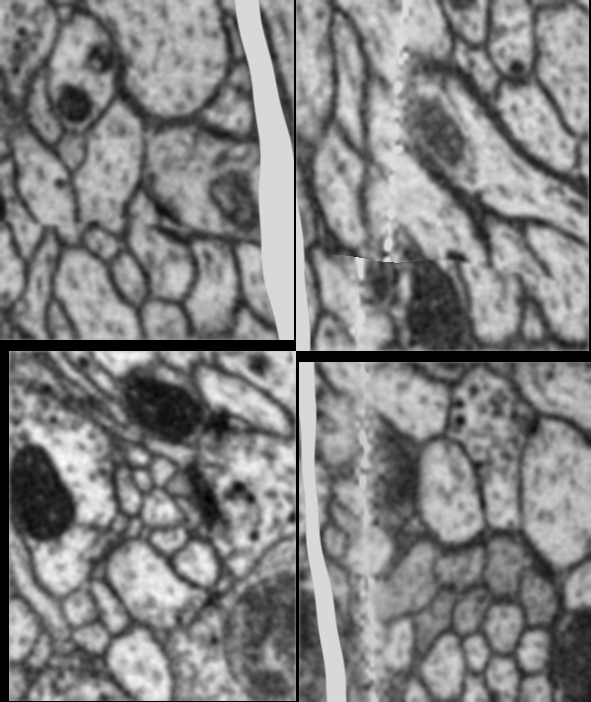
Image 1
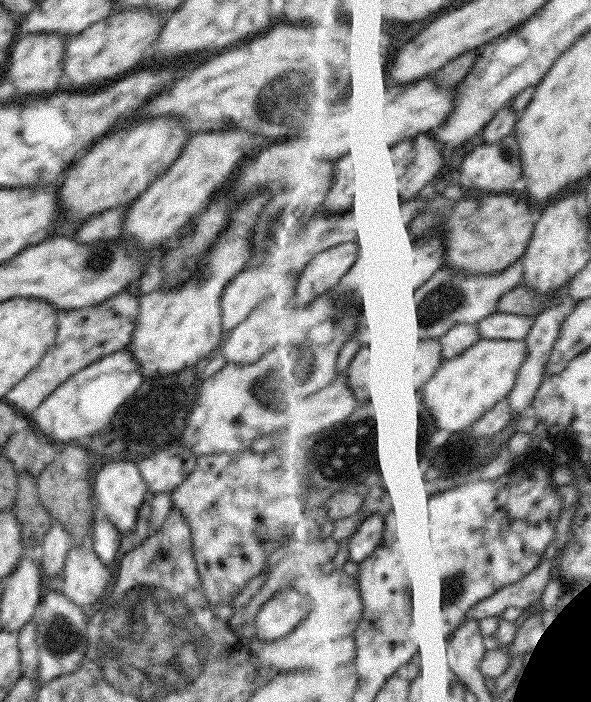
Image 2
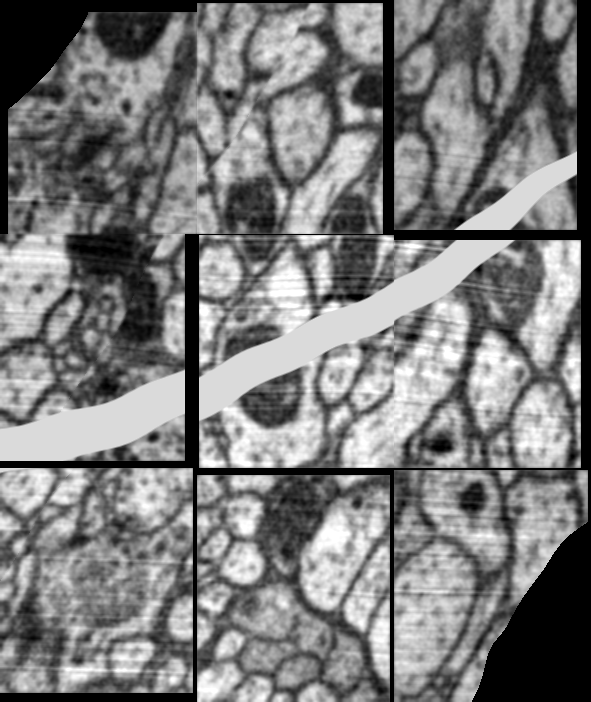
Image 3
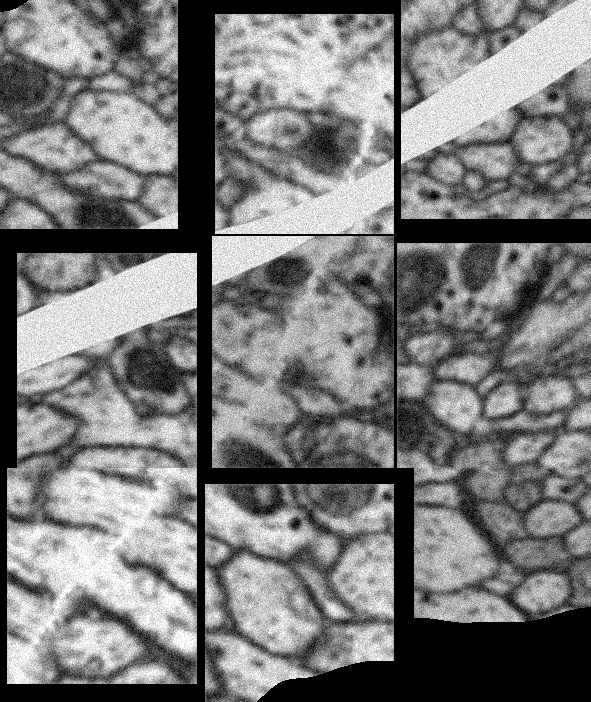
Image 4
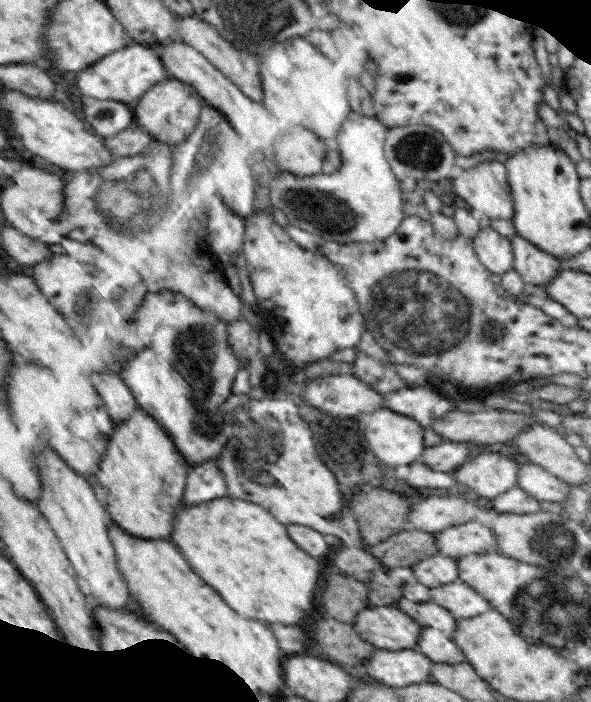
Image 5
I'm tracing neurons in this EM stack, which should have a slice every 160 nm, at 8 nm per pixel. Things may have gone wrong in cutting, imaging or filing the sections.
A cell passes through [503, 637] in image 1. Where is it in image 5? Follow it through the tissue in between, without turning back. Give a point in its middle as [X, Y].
[387, 627]

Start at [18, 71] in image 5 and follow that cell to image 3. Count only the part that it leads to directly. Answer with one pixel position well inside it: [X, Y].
[416, 69]

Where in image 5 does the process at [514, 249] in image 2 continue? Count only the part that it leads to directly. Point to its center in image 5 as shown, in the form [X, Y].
[169, 110]

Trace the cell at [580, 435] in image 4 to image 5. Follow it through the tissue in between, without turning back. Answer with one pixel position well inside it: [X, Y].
[457, 541]

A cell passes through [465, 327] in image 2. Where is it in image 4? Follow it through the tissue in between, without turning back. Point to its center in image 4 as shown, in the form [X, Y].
[95, 177]

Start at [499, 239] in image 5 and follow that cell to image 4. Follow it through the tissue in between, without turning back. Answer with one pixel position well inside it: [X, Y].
[446, 167]

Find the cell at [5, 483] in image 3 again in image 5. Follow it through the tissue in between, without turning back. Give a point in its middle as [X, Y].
[584, 294]

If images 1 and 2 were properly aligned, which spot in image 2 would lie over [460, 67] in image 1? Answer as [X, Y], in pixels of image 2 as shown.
[295, 29]

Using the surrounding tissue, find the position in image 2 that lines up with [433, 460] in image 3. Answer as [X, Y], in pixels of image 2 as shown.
[164, 270]

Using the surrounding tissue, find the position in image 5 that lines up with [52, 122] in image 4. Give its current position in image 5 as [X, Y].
[252, 52]

